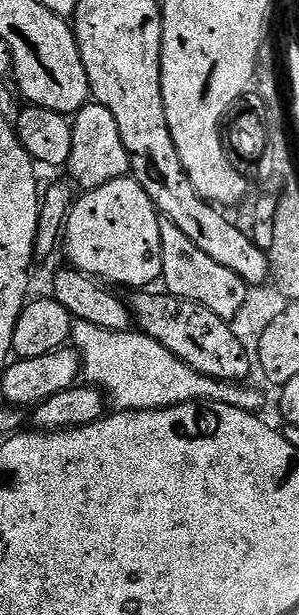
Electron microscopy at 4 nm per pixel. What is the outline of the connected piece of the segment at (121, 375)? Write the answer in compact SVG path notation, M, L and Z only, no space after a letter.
M77 321L71 326L70 339L72 340L73 346L80 352L82 375L84 376L85 382L91 387L98 388L98 390L106 396L109 406L119 411L155 411L156 409L164 409L165 407L175 407L181 403L223 403L224 405L232 405L232 409L244 409L245 411L258 413L261 412L261 407L266 403L265 397L254 387L242 387L246 385L239 385L237 382L227 381L225 379L204 377L200 373L196 373L196 369L192 369L184 361L180 361L180 357L168 353L168 349L164 349L164 345L160 345L160 341L143 335L142 332L137 329L131 329L129 331L109 331L108 329L100 329L100 325L88 325L88 321Z

